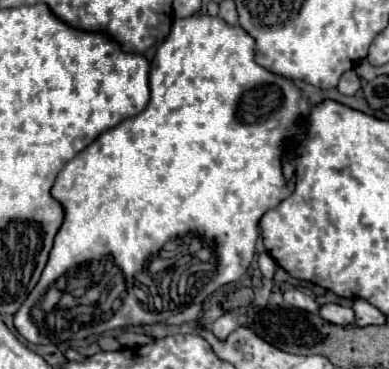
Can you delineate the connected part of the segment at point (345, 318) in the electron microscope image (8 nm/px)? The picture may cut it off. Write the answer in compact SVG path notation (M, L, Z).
M336 303L322 305L320 307L320 317L330 321L330 323L336 323L336 325L354 323L354 311L350 307L342 307L342 305L336 305Z

